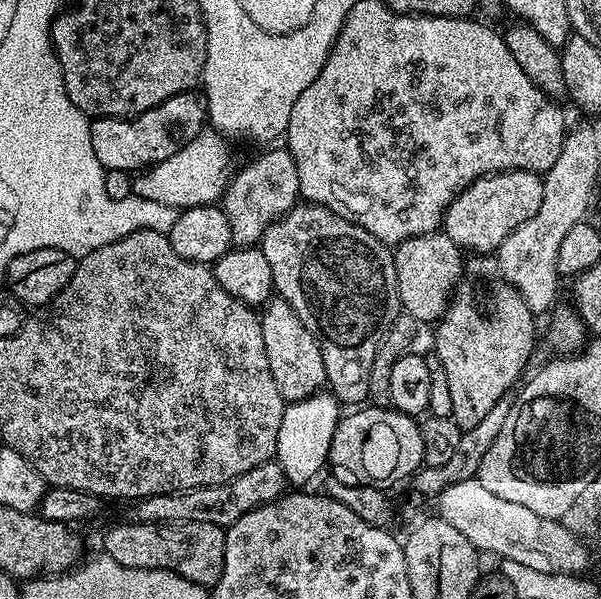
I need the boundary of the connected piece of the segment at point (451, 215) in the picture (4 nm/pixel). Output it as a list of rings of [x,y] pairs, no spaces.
[[[508,169],[500,173],[491,173],[489,177],[476,179],[462,193],[457,193],[453,203],[446,208],[446,213],[442,217],[441,228],[447,237],[452,239],[462,251],[469,251],[474,255],[490,255],[520,227],[520,223],[526,223],[540,211],[540,203],[544,200],[544,183],[542,177],[536,173],[529,173],[523,169]]]

